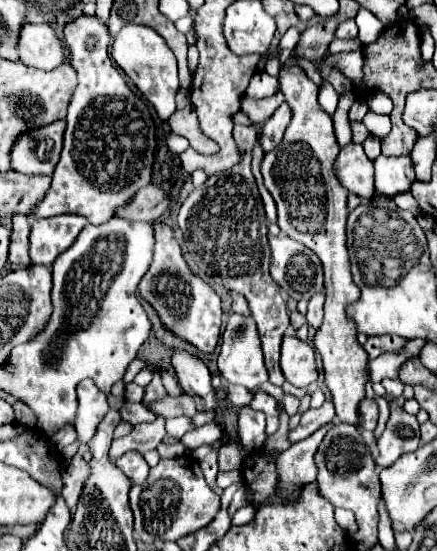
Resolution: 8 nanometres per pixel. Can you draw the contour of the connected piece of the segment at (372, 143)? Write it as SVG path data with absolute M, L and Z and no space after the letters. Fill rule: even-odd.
M369 134L367 138L365 138L365 142L363 142L363 148L365 148L365 154L371 158L371 160L375 160L379 154L381 154L381 150L379 150L379 146L381 146L381 140L379 138L375 138L373 134Z

